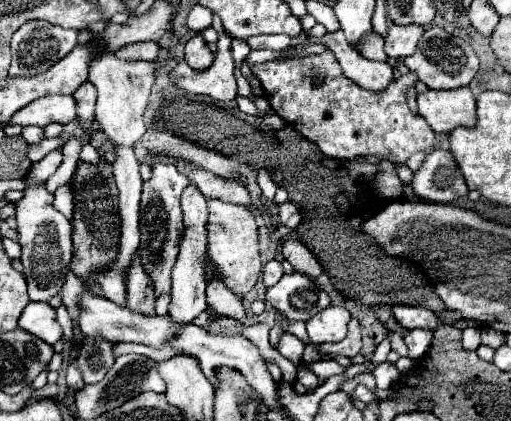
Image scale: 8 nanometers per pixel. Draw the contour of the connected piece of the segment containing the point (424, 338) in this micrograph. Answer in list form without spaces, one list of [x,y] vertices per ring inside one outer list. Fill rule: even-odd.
[[[410,330],[408,336],[404,338],[404,342],[408,346],[408,358],[418,360],[420,356],[424,356],[424,352],[430,346],[432,336],[434,336],[434,332],[430,332],[430,330]]]

